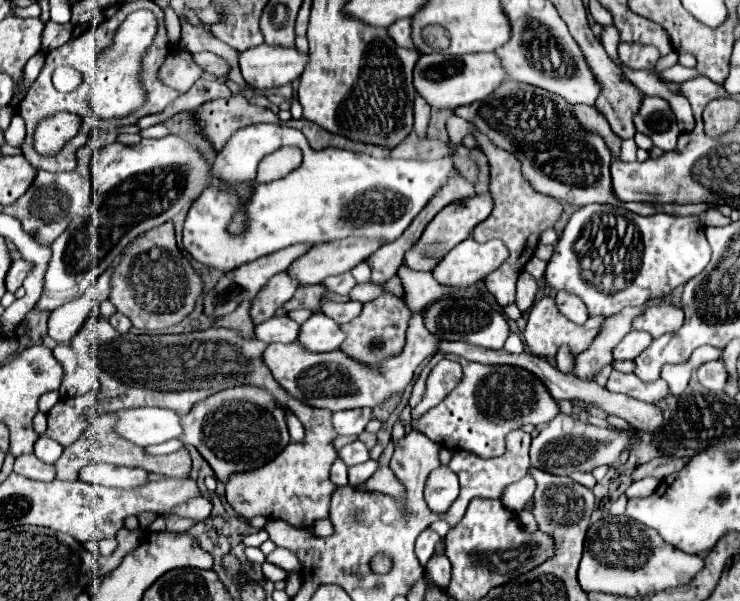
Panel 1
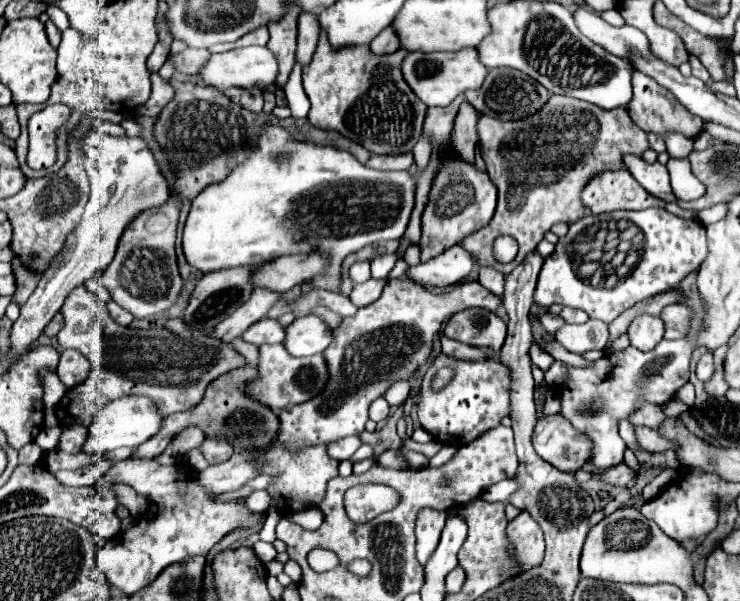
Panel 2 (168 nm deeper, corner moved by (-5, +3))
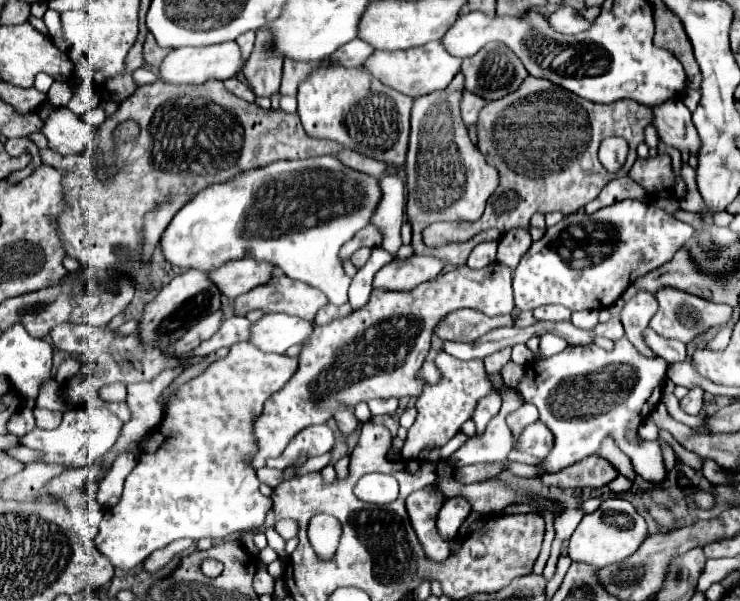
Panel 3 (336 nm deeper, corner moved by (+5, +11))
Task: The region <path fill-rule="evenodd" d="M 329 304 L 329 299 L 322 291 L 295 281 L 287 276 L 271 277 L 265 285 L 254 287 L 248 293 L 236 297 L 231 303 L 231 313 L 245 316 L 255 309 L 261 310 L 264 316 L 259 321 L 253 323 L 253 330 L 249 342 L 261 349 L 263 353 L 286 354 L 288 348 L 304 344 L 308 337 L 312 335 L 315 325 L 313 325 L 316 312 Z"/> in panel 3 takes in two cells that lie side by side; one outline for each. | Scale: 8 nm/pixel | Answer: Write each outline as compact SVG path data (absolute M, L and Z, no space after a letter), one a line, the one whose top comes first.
M287 276L271 277L271 281L267 281L265 285L254 287L248 293L236 297L231 303L231 313L235 315L245 316L248 312L255 309L261 310L264 314L267 313L289 313L290 315L297 315L302 319L313 322L316 312L329 304L329 299L322 291L302 283L302 281L295 281Z
M267 313L253 323L249 342L263 353L286 354L288 348L304 344L315 325L289 313Z

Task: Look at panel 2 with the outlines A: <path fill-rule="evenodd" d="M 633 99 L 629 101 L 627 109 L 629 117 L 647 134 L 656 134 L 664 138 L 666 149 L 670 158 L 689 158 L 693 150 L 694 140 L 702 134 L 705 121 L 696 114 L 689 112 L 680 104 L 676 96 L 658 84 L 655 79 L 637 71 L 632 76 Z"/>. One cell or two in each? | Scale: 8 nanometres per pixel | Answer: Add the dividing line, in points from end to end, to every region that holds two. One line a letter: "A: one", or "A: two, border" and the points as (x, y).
A: two, border (664, 137), (670, 132), (680, 132), (693, 140)

